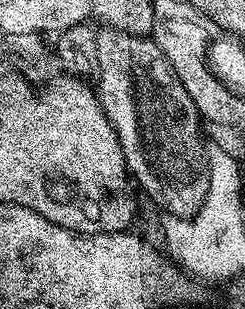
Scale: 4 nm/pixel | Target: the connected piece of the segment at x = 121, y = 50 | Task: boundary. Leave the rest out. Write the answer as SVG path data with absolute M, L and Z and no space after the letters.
M106 27L96 32L95 38L99 60L99 100L103 103L112 127L117 131L130 176L137 182L140 190L143 188L157 204L164 205L170 216L192 217L203 205L207 194L207 174L200 164L201 153L198 153L201 118L193 99L184 96L183 84L175 76L163 52L155 46L154 40Z

